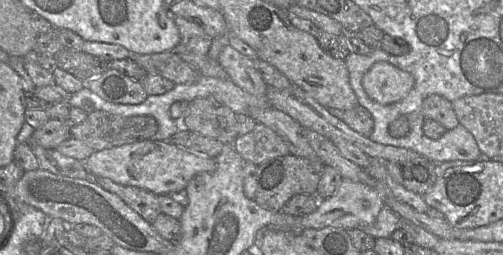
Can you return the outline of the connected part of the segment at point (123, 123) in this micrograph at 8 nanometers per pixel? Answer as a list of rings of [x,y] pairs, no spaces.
[[[93,110],[83,122],[71,126],[70,135],[100,151],[149,140],[157,131],[158,123],[152,116],[121,116]]]

